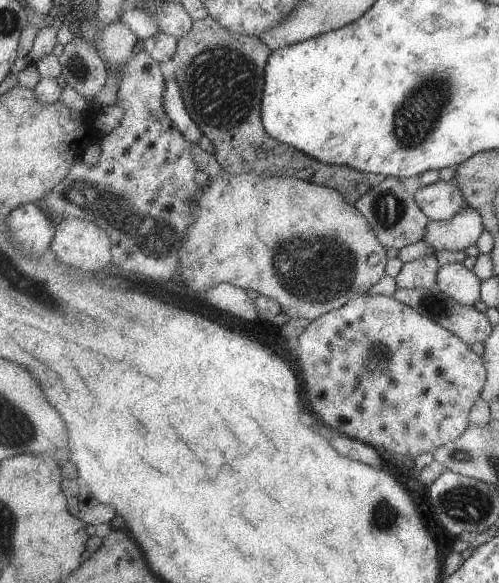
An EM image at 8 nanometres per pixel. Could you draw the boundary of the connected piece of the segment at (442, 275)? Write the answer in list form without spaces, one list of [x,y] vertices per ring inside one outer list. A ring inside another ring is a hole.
[[[463,263],[443,265],[438,272],[436,288],[459,304],[470,307],[482,298],[482,280]]]

